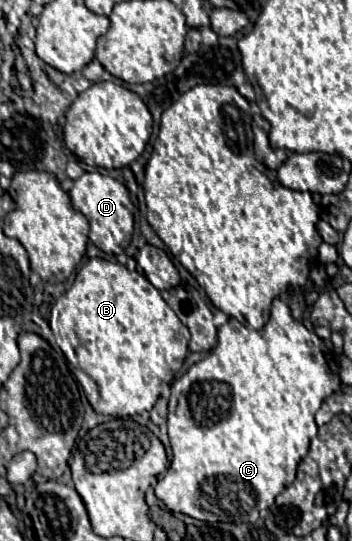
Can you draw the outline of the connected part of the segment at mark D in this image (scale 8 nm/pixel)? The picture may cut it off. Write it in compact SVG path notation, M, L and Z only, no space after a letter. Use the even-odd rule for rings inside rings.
M98 171L84 173L78 177L70 189L70 201L76 211L80 211L90 223L90 241L110 255L120 255L132 237L134 231L134 217L132 217L132 203L128 197L128 189L112 179L110 175L102 175Z

